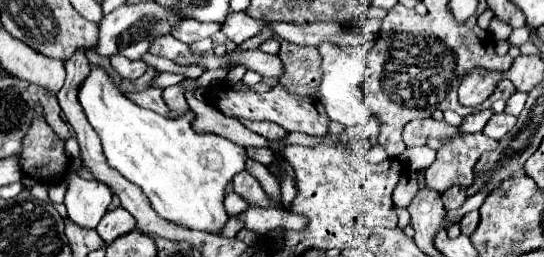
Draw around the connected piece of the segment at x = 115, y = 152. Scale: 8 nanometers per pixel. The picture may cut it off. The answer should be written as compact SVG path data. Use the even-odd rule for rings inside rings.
M92 66L90 76L80 88L78 100L84 108L84 114L96 134L102 140L102 150L112 168L116 168L126 180L140 186L142 192L148 196L152 208L166 220L180 224L188 230L200 230L208 234L220 234L230 220L230 216L224 210L224 196L226 186L232 182L236 172L244 170L246 164L246 150L234 142L230 142L224 136L218 134L198 134L192 130L190 123L195 114L188 110L182 118L170 120L166 116L160 116L152 110L136 106L132 100L124 98L120 88L112 82L112 78L102 70Z

